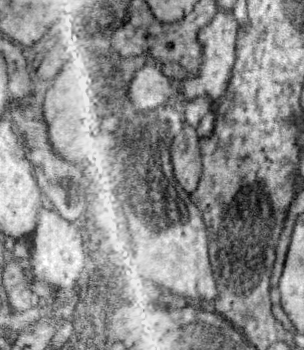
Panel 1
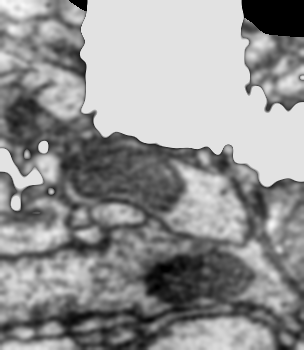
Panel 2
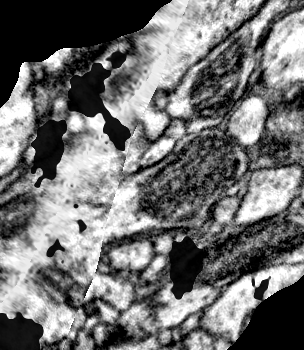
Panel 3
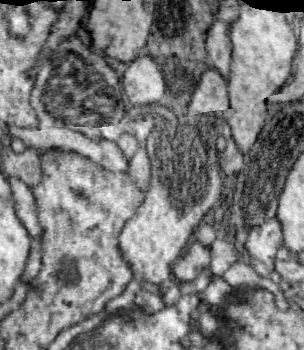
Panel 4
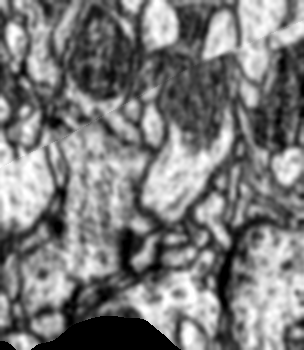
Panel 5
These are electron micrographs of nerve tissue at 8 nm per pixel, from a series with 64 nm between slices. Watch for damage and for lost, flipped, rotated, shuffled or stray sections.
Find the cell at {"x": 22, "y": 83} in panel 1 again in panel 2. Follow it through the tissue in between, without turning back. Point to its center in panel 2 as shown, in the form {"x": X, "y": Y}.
{"x": 18, "y": 30}

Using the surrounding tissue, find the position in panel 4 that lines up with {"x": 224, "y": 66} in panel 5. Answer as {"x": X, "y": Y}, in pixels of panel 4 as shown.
{"x": 215, "y": 125}

